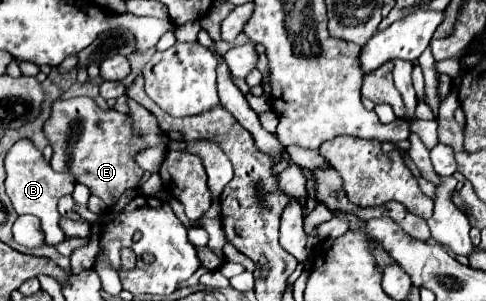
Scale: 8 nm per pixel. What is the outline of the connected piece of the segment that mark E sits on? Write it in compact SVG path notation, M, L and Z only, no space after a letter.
M87 96L71 98L71 100L59 98L51 104L51 114L43 124L43 132L49 138L49 144L53 148L51 168L55 168L57 172L69 172L77 182L85 184L91 190L91 194L99 196L107 206L113 206L125 194L125 190L137 188L137 182L139 182L143 170L135 164L133 156L137 150L143 150L145 144L141 138L133 136L131 118L127 114L121 114L117 110L101 110Z

